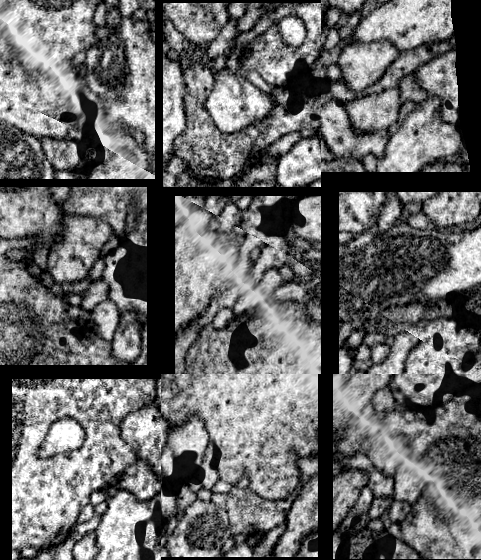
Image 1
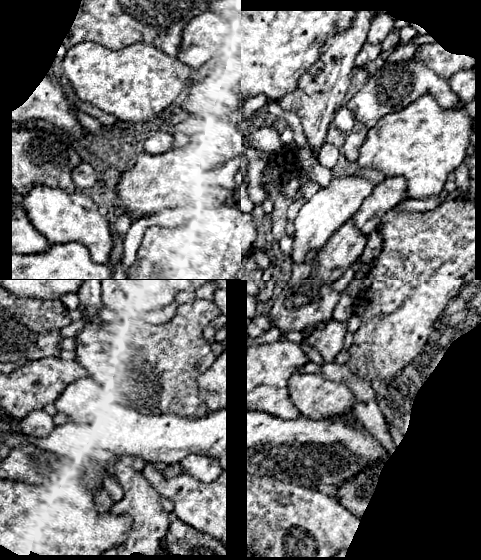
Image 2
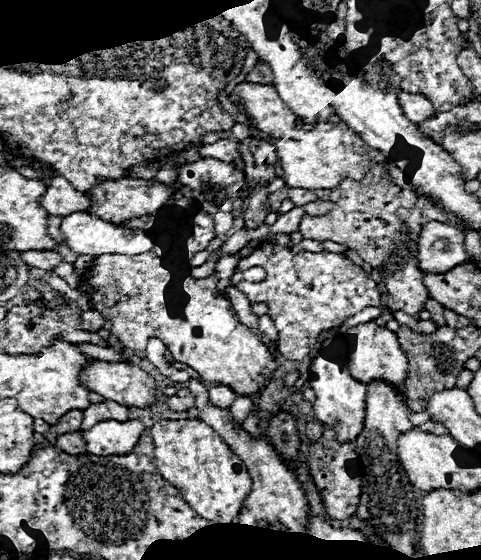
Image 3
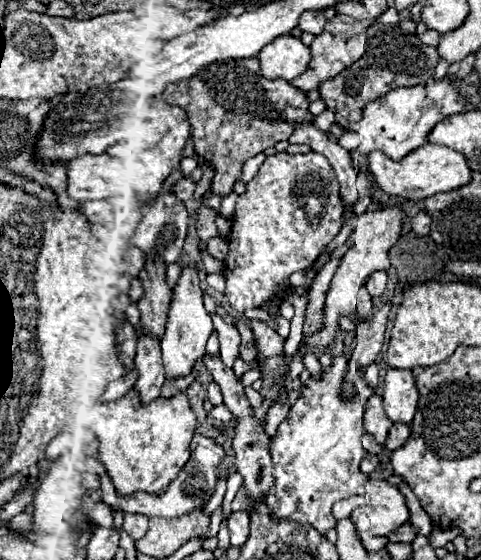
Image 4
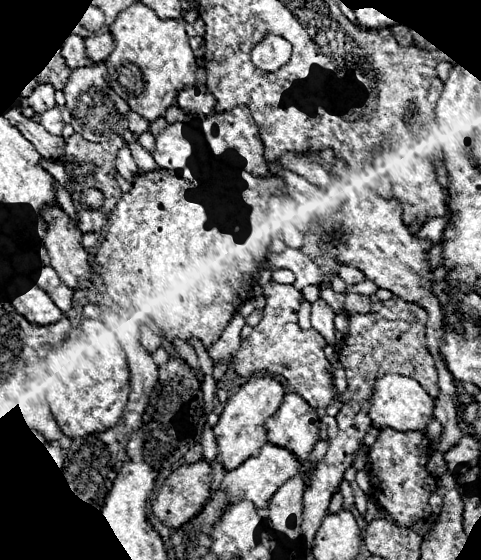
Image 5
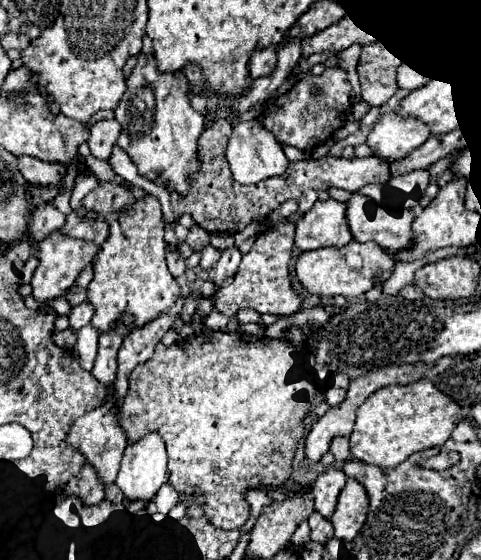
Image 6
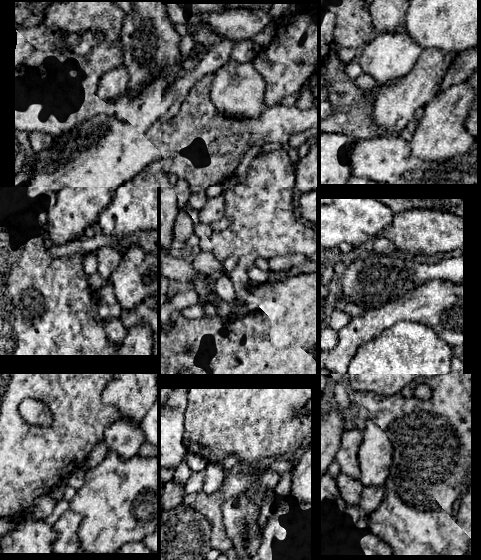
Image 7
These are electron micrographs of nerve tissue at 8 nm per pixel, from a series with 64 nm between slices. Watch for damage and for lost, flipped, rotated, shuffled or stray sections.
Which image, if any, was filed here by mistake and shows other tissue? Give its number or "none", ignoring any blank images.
none

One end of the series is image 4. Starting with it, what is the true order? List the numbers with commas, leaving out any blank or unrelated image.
4, 2, 3, 7, 5, 6, 1

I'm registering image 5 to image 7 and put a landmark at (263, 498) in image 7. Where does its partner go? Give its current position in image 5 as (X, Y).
(84, 200)

